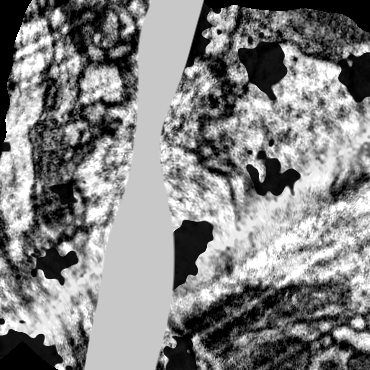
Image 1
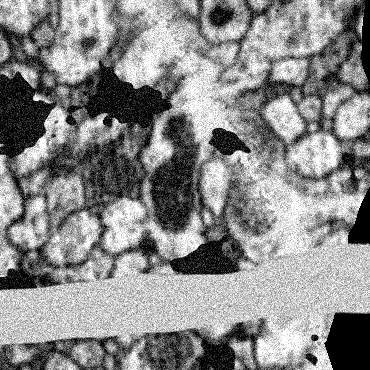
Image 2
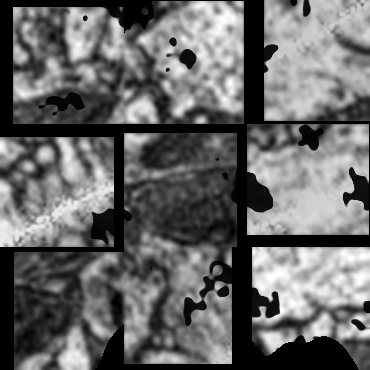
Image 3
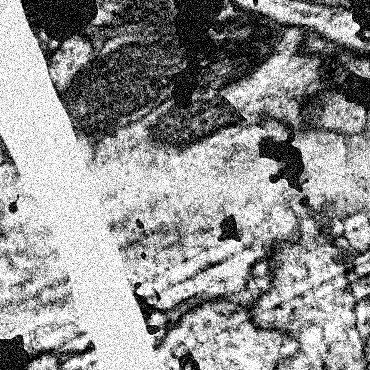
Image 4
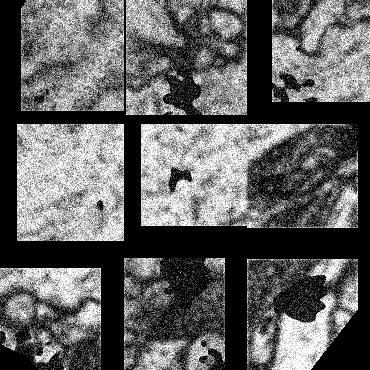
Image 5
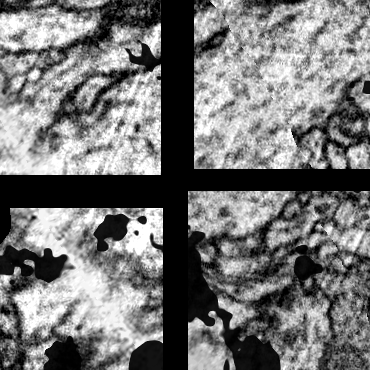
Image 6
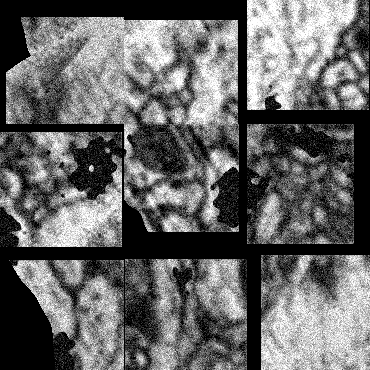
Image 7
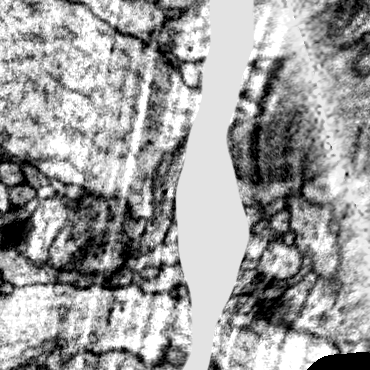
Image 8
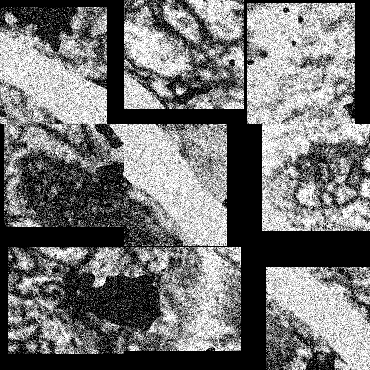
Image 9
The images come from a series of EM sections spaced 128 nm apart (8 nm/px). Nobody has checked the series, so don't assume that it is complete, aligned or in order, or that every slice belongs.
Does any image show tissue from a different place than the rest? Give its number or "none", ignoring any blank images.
2

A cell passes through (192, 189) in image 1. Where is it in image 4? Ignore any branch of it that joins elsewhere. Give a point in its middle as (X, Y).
(312, 298)

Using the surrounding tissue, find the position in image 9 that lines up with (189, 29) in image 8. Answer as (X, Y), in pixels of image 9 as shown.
(153, 47)

